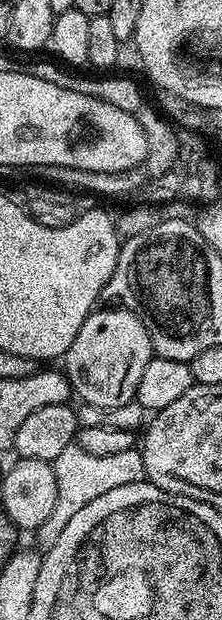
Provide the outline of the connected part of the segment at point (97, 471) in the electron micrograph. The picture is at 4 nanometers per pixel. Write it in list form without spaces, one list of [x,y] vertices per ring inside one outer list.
[[[79,447],[68,448],[59,454],[59,458],[51,461],[55,470],[55,506],[43,522],[35,530],[37,540],[42,544],[40,547],[47,550],[63,534],[63,526],[83,510],[95,498],[107,494],[107,490],[115,490],[115,486],[127,486],[128,484],[140,484],[145,480],[145,467],[140,451],[136,447],[131,450],[123,450],[123,454],[114,454],[111,457],[98,458],[95,454],[87,454],[87,450]]]

